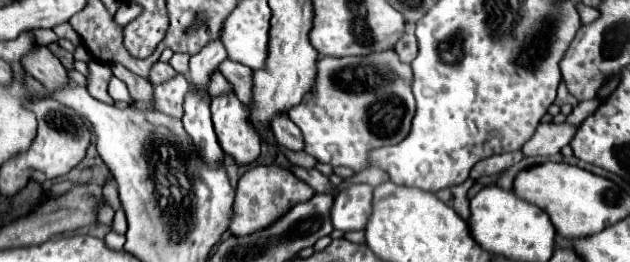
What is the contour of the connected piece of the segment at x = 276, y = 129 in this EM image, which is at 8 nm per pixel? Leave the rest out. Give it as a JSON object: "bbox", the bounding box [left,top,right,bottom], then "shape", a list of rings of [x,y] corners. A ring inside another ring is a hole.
{"bbox":[272,114,304,152],"shape":[[[278,114],[272,120],[272,132],[274,132],[274,138],[276,138],[278,146],[282,146],[286,150],[292,150],[292,152],[304,150],[302,132],[286,114]]]}

